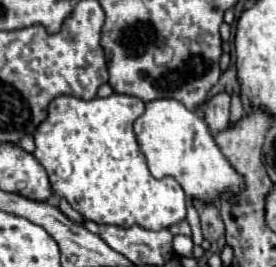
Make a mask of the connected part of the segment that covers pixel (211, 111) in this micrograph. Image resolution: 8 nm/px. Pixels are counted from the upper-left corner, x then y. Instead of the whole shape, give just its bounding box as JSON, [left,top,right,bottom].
[205,93,231,135]

